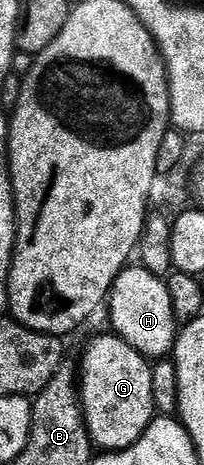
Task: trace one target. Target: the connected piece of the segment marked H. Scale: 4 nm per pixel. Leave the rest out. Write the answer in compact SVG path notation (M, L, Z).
M126 266L117 275L117 280L113 283L113 290L107 297L107 309L109 308L109 320L113 323L112 331L126 340L136 352L141 353L146 358L165 358L172 353L173 345L177 343L179 335L179 321L173 314L171 306L171 294L169 285L162 277L149 273L142 266Z

